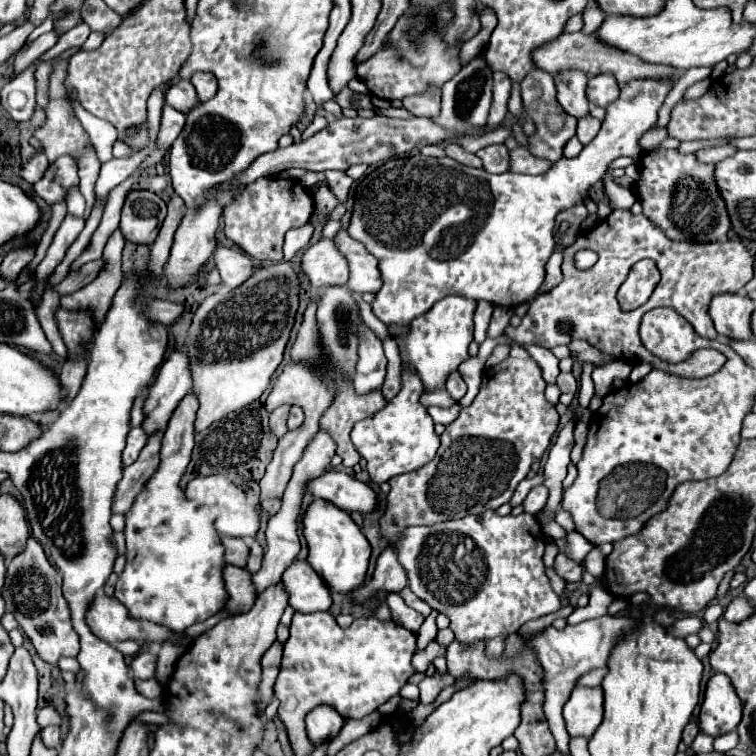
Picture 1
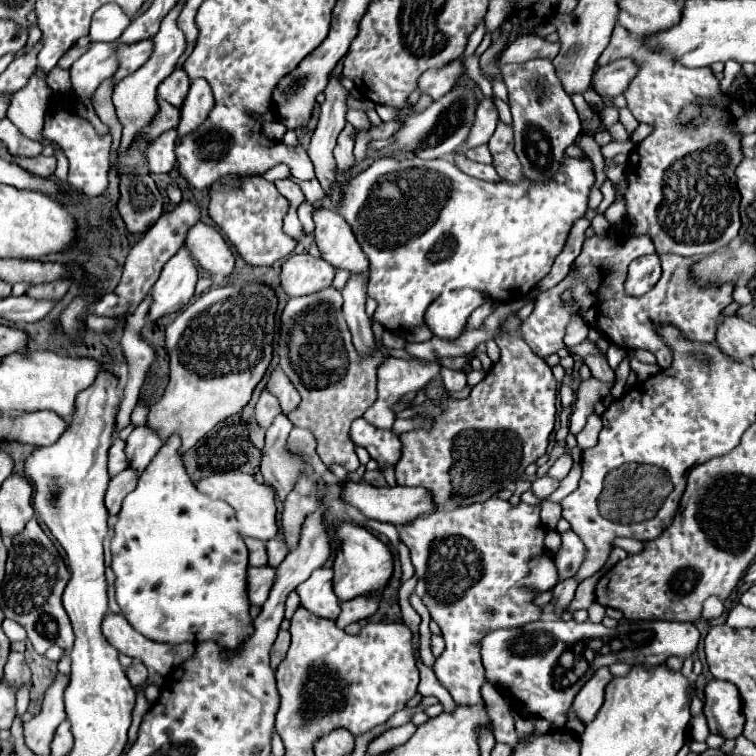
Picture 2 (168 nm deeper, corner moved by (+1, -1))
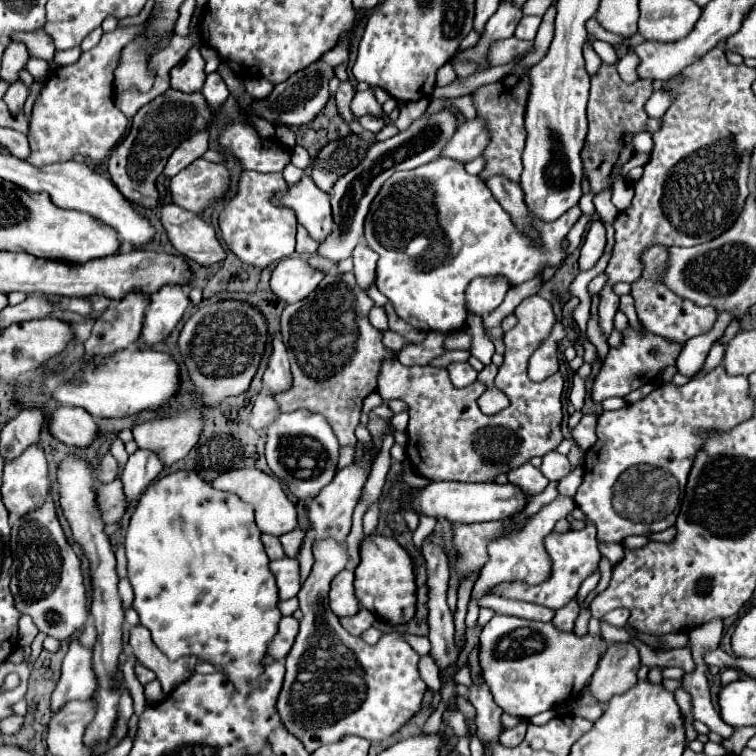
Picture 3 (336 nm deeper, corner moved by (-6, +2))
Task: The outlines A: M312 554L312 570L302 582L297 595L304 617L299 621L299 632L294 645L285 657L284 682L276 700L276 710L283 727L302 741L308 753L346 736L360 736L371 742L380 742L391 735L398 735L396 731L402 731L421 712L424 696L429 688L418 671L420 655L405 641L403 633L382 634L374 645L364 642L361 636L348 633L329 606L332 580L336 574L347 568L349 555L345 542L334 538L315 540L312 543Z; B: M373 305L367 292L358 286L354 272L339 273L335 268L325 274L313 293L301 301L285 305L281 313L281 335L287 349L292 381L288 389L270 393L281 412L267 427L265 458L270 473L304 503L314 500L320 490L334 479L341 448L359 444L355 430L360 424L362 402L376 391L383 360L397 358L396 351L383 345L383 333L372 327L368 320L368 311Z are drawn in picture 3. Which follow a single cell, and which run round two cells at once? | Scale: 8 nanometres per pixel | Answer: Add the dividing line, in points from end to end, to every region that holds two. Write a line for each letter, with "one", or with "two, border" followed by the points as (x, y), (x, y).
A: one
B: two, border (281, 412), (298, 408), (307, 408), (311, 412), (318, 412), (329, 424), (341, 447)

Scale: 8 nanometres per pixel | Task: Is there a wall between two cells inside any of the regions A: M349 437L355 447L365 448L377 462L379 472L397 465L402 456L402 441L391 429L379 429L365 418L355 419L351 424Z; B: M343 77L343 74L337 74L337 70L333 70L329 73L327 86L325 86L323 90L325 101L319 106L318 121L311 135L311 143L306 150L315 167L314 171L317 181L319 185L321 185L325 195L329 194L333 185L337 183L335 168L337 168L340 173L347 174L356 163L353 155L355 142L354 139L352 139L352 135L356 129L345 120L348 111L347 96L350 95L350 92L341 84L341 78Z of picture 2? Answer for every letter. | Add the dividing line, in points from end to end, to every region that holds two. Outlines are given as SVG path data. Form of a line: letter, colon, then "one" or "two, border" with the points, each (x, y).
A: one
B: two, border (346, 121), (338, 133), (332, 152), (336, 167)

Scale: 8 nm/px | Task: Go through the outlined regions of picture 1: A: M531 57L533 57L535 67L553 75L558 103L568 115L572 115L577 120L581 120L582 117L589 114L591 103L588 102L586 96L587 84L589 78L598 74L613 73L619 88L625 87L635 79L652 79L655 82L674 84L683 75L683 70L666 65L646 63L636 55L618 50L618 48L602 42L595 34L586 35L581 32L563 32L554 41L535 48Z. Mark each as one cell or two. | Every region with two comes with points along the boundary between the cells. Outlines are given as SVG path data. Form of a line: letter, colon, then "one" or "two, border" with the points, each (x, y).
A: two, border (553, 75), (560, 69), (578, 67), (589, 77)

